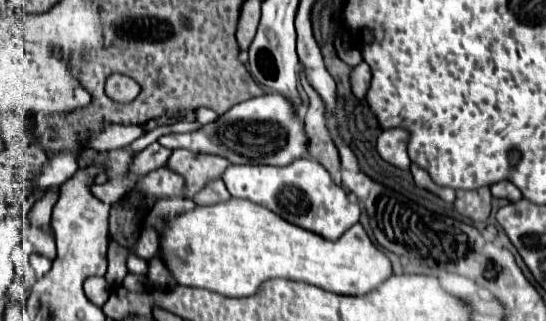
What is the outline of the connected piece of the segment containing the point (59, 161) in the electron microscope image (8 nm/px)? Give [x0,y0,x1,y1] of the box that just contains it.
[37,152,79,190]

